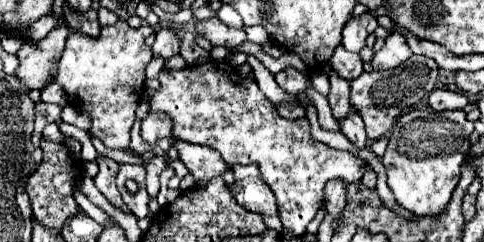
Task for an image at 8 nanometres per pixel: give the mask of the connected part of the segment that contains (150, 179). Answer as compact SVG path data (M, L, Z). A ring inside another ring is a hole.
M155 155L147 162L147 192L151 198L157 198L159 194L159 174L165 168L165 160Z

